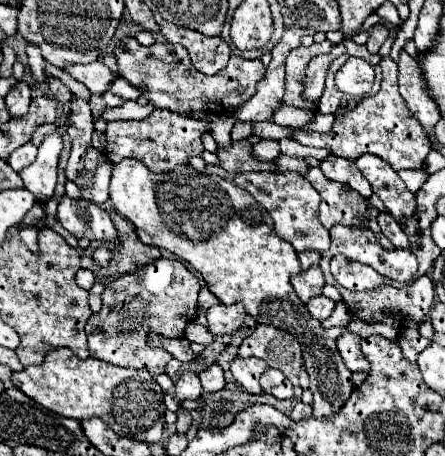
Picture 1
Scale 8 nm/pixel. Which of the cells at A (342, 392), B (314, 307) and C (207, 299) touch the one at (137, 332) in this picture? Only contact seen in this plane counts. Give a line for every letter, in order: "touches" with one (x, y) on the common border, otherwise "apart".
A: touches (191, 269)
B: apart
C: touches (197, 296)

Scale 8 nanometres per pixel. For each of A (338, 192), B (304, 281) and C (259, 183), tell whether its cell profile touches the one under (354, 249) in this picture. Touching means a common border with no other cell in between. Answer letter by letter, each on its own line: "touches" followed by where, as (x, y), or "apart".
A: touches (349, 226)
B: touches (322, 273)
C: touches (330, 242)

